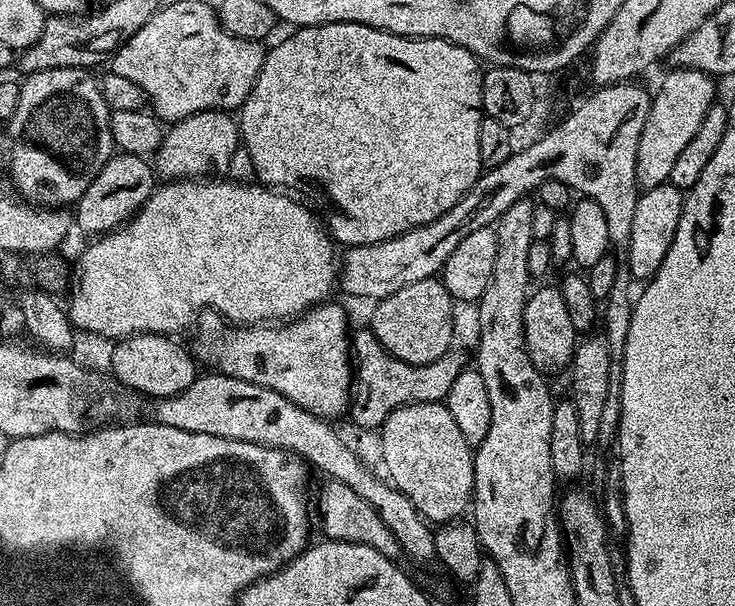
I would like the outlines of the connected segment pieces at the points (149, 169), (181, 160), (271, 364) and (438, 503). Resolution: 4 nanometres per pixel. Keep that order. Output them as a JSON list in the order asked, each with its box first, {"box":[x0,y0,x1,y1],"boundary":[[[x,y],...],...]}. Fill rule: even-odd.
[{"box":[74,152,158,234],"boundary":[[[129,152],[114,154],[98,170],[94,182],[80,195],[74,205],[74,224],[77,229],[91,234],[113,232],[122,224],[127,224],[138,209],[151,198],[158,184],[158,176],[153,165],[143,156]]]},{"box":[154,110,241,181],"boundary":[[[206,110],[198,114],[190,114],[186,118],[175,121],[165,131],[162,146],[156,151],[154,157],[154,168],[161,177],[167,178],[169,181],[195,180],[207,176],[220,178],[228,172],[228,167],[234,158],[236,149],[241,147],[241,144],[240,126],[235,115],[224,110]]]},{"box":[194,303,354,418],"boundary":[[[332,303],[317,304],[301,316],[275,326],[226,326],[225,321],[215,312],[205,311],[198,320],[200,337],[196,340],[196,348],[194,347],[195,359],[201,365],[209,364],[209,369],[226,376],[266,386],[315,416],[333,418],[332,416],[340,416],[343,412],[345,415],[354,391],[354,361],[350,351],[348,316],[342,305]]]},{"box":[378,402,474,525],"boundary":[[[418,402],[395,408],[378,429],[380,435],[380,452],[384,455],[384,468],[387,479],[412,505],[420,511],[420,515],[433,525],[450,524],[461,519],[464,511],[469,511],[470,501],[474,496],[474,455],[473,445],[462,438],[462,430],[454,422],[447,403]]]}]

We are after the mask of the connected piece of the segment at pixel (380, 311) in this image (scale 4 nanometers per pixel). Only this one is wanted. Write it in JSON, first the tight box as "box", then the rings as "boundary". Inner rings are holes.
{"box":[370,279,454,364],"boundary":[[[423,279],[411,286],[402,286],[402,290],[379,301],[373,307],[376,309],[372,312],[370,330],[394,358],[407,364],[429,364],[453,347],[452,307],[454,301],[441,279]]]}

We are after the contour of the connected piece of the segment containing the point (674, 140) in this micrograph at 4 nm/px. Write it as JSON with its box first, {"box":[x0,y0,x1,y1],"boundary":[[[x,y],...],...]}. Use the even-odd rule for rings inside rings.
{"box":[636,68,717,190],"boundary":[[[677,68],[669,73],[661,82],[660,89],[651,97],[652,105],[646,126],[642,126],[642,138],[638,138],[636,182],[644,190],[668,183],[670,169],[678,159],[678,154],[682,154],[682,149],[688,145],[690,138],[694,138],[698,126],[702,126],[702,118],[706,118],[717,99],[717,81],[707,72]]]}

